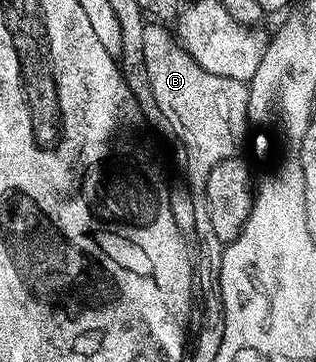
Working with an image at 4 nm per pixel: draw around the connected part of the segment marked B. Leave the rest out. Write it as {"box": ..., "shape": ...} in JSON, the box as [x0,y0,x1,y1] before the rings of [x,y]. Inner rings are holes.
{"box":[144,23,250,345],"shape":[[[148,23],[144,27],[144,64],[148,66],[148,80],[152,83],[152,95],[158,100],[168,123],[172,123],[172,131],[176,141],[186,148],[186,182],[192,191],[192,204],[196,214],[196,327],[202,331],[202,345],[220,345],[224,335],[224,307],[222,292],[218,289],[220,279],[220,263],[224,242],[216,239],[216,230],[212,227],[212,218],[208,211],[208,175],[216,163],[224,163],[239,156],[238,148],[242,140],[248,137],[248,99],[250,86],[247,82],[214,75],[200,67],[192,55],[181,47],[175,34],[165,24]]]}

